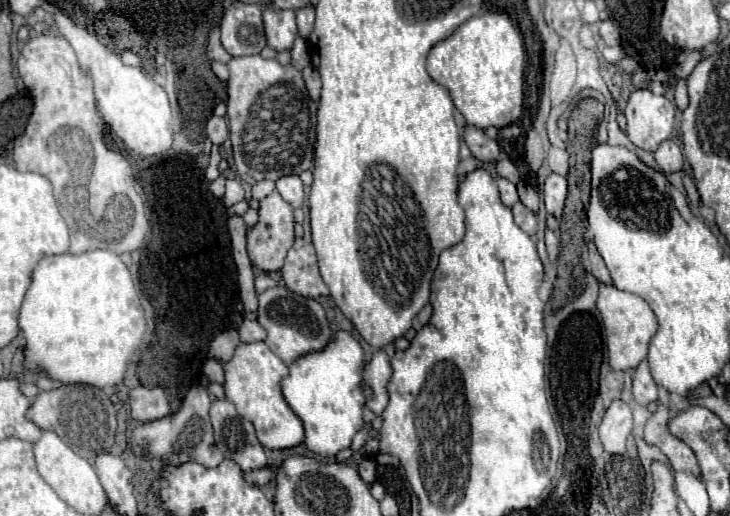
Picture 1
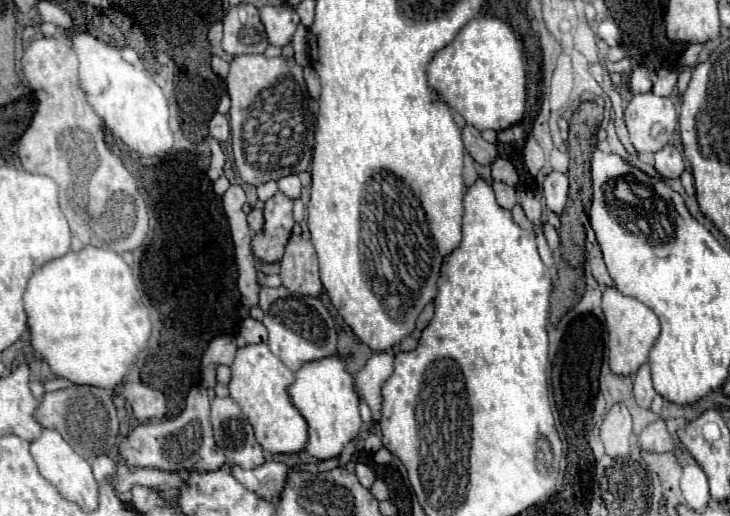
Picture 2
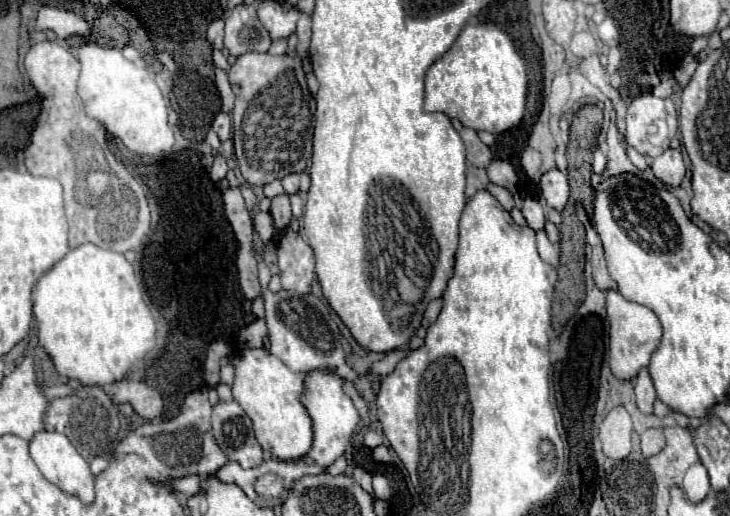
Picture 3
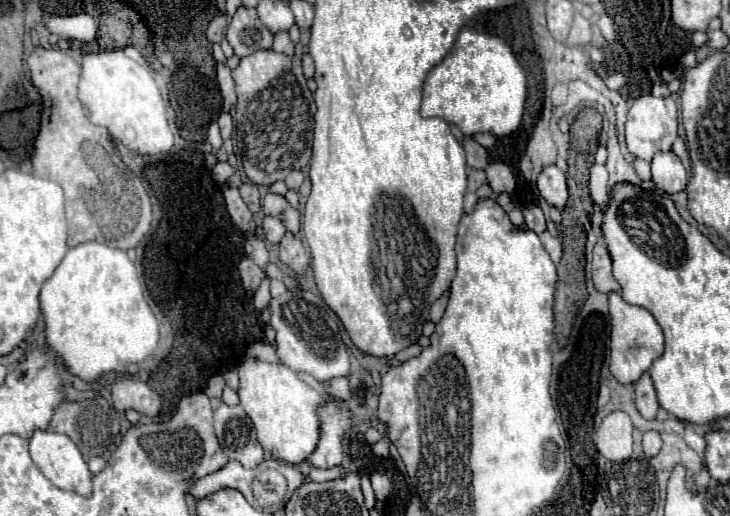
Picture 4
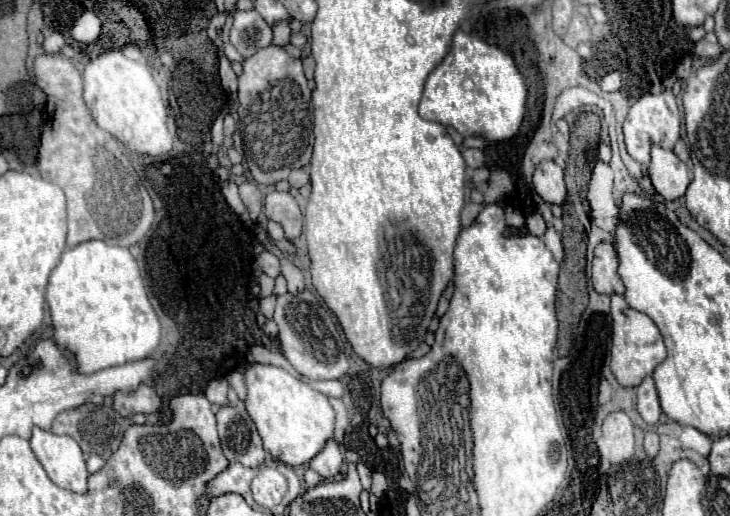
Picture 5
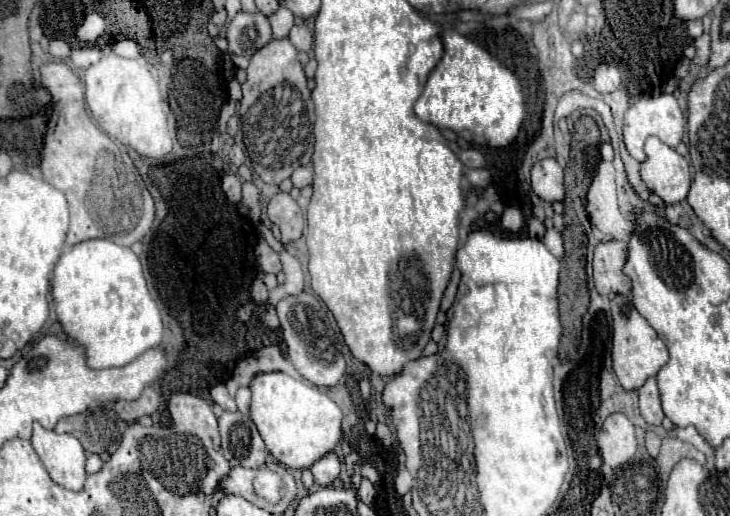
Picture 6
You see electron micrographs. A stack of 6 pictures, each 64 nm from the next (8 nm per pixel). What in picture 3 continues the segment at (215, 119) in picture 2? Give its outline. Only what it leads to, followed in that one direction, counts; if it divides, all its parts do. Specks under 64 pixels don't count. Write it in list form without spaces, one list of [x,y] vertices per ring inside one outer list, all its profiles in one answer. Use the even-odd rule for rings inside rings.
[[[220,112],[220,114],[214,118],[214,122],[212,122],[212,130],[218,134],[218,138],[220,138],[222,142],[230,138],[230,126],[232,126],[230,114],[222,114],[222,112]]]

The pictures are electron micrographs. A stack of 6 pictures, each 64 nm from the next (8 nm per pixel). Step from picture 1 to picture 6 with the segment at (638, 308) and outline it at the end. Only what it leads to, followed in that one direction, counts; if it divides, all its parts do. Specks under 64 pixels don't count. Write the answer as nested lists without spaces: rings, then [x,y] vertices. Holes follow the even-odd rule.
[[[612,294],[612,368],[626,390],[638,390],[646,378],[656,376],[656,372],[668,362],[668,348],[662,342],[662,338],[656,334],[656,330],[644,320],[644,316],[638,314],[638,310],[632,306],[630,296]]]

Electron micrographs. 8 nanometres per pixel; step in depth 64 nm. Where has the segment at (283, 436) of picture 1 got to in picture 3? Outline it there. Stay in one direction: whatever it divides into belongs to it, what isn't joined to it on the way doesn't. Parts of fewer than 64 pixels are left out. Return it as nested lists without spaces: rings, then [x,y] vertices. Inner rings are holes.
[[[264,346],[242,350],[234,360],[234,370],[236,376],[232,384],[232,396],[252,420],[254,434],[260,446],[280,460],[294,460],[308,454],[312,446],[312,420],[300,402],[304,388],[302,376],[294,374]]]

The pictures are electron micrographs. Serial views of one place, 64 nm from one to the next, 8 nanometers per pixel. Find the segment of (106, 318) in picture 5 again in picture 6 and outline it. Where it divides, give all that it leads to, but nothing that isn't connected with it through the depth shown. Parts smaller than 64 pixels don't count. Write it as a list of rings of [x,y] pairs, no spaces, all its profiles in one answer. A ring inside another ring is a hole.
[[[112,240],[80,242],[62,252],[52,276],[54,278],[50,282],[50,286],[52,286],[50,294],[52,294],[52,304],[56,310],[58,322],[62,324],[64,334],[68,338],[76,340],[76,344],[80,344],[84,348],[88,368],[98,370],[98,368],[124,366],[124,364],[136,360],[148,348],[156,348],[162,342],[164,328],[162,328],[160,312],[146,288],[140,260],[128,246],[120,246]]]

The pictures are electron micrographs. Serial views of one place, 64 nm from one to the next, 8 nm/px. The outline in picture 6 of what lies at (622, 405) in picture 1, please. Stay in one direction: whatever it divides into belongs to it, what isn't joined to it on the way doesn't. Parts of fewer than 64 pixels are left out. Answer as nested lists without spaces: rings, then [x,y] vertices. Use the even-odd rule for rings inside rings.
[[[620,412],[610,414],[602,424],[602,440],[598,436],[598,448],[608,466],[618,468],[626,464],[636,452],[634,424]]]

